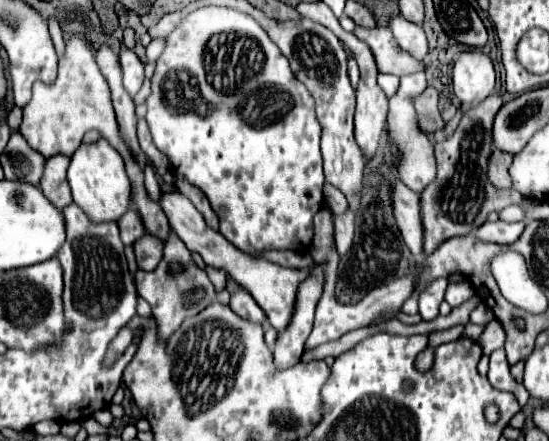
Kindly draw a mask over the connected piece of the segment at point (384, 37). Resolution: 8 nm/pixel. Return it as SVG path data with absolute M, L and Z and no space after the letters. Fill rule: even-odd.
M357 27L355 35L371 47L381 73L393 73L393 75L401 77L401 75L425 71L423 61L413 59L407 51L403 51L397 45L391 29L387 29L387 27L375 27L375 29Z

